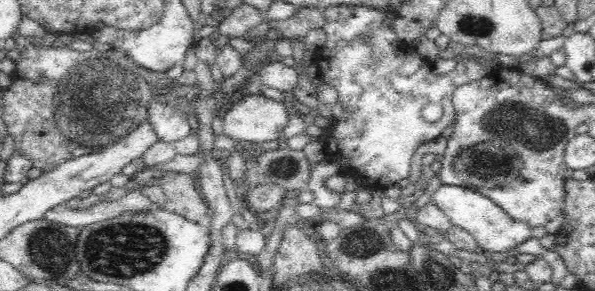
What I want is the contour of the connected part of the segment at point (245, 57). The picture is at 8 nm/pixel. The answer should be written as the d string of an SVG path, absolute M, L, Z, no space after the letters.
M270 29L264 37L260 35L259 40L250 39L247 36L242 38L229 39L241 58L241 67L254 72L257 75L260 67L266 63L281 62L281 57L277 56L276 43L281 41L281 32Z

